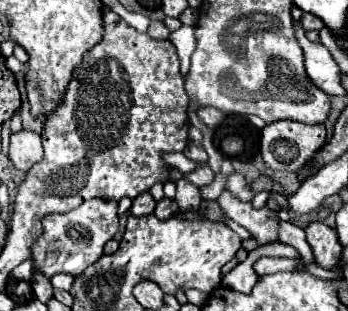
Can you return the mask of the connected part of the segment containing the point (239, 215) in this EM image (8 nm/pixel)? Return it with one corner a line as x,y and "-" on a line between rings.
224,191
220,195
218,203
224,209
224,213
228,213
238,225
242,225
244,229
250,231
250,235
256,239
258,247
278,241
278,229
280,229
278,209
270,209
270,207
254,209
252,203
242,203
242,201
234,199
228,191

